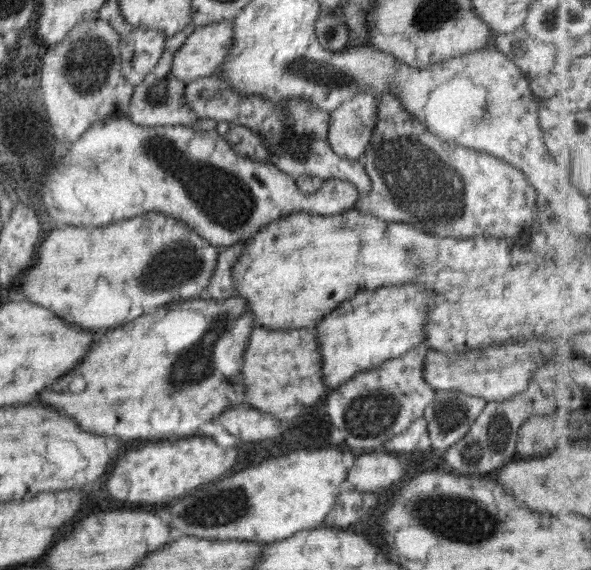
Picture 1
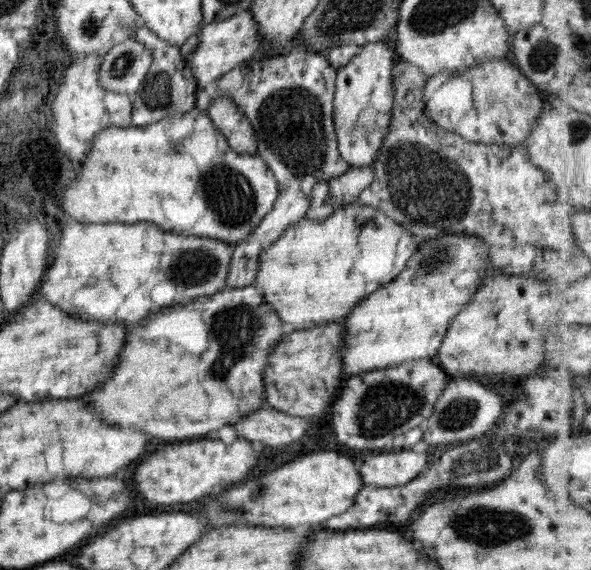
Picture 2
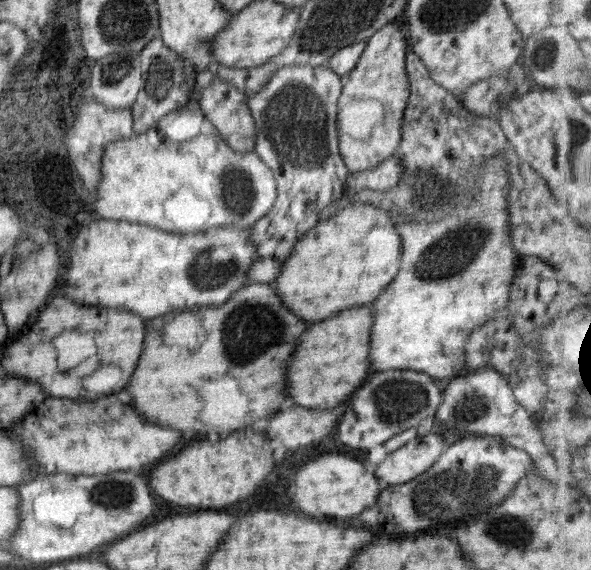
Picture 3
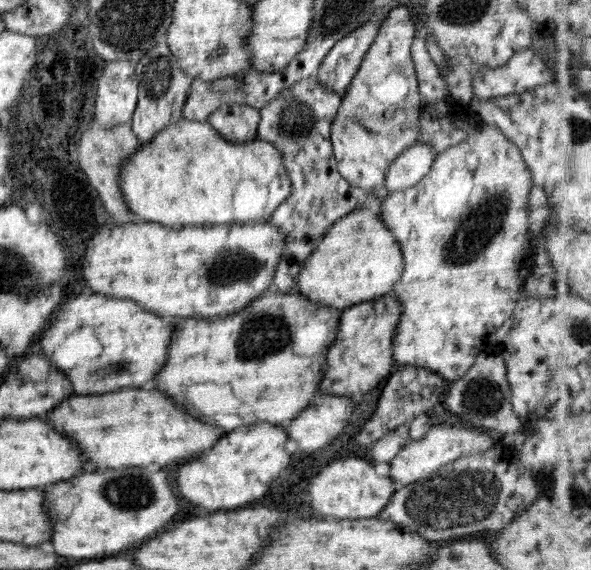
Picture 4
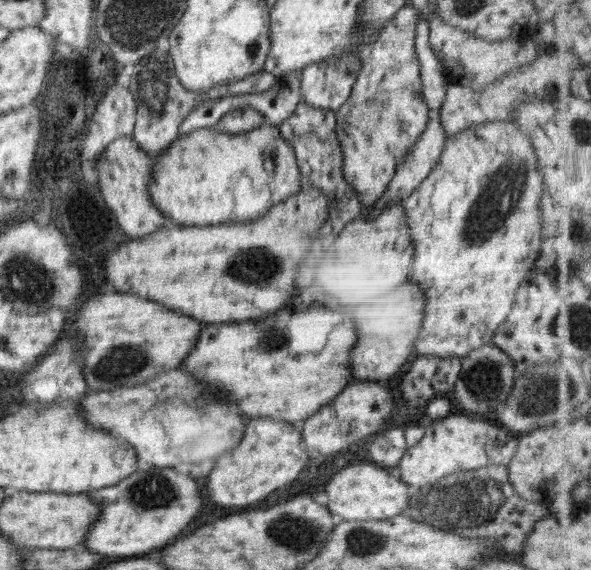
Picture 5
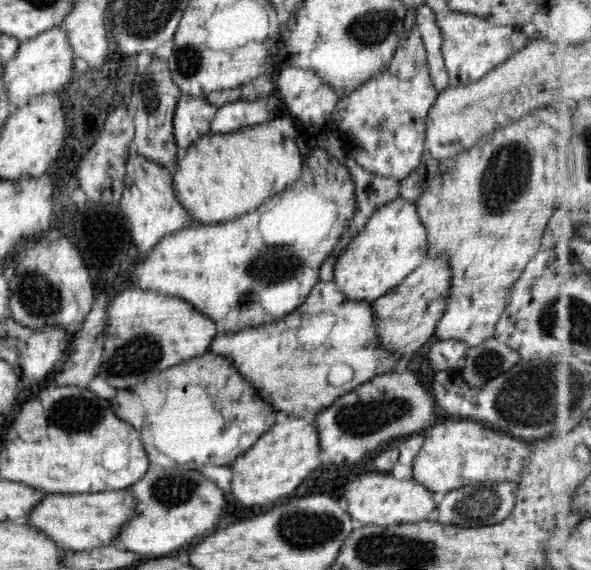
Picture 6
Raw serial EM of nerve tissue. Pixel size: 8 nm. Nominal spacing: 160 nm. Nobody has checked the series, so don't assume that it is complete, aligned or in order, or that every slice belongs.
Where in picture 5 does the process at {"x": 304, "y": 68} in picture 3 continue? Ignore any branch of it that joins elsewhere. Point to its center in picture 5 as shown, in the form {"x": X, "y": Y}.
{"x": 311, "y": 131}

